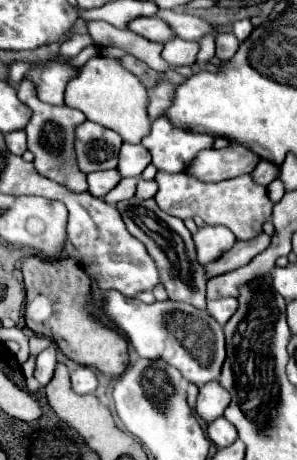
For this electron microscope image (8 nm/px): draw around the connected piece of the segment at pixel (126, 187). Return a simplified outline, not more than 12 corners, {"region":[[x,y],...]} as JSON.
{"region":[[139,178],[123,180],[105,196],[109,204],[135,196]]}

